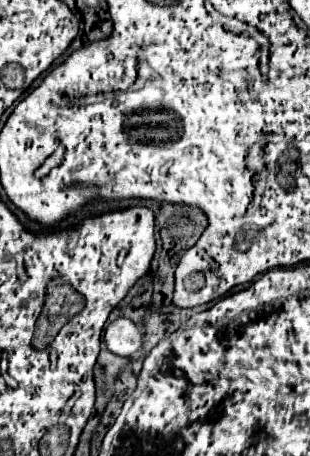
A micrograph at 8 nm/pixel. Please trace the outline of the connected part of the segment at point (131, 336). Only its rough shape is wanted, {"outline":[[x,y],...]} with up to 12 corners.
{"outline":[[118,318],[106,328],[110,352],[130,358],[142,348],[132,320]]}

